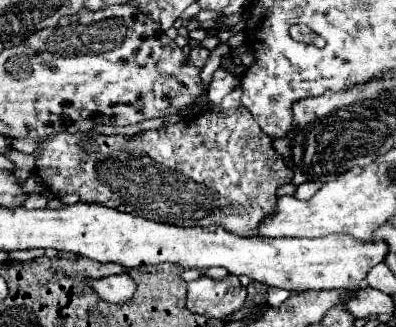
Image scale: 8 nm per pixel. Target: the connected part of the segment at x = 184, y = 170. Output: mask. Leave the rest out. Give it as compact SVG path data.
M233 88L219 106L201 112L193 120L165 124L157 130L141 132L133 138L121 134L103 136L97 132L57 134L39 140L35 148L35 174L61 200L67 194L77 194L79 202L105 204L147 220L173 226L223 226L237 236L249 236L261 220L273 212L277 188L291 184L293 174L287 170L281 156L271 148L271 138L261 132L259 124L241 106L241 88Z

